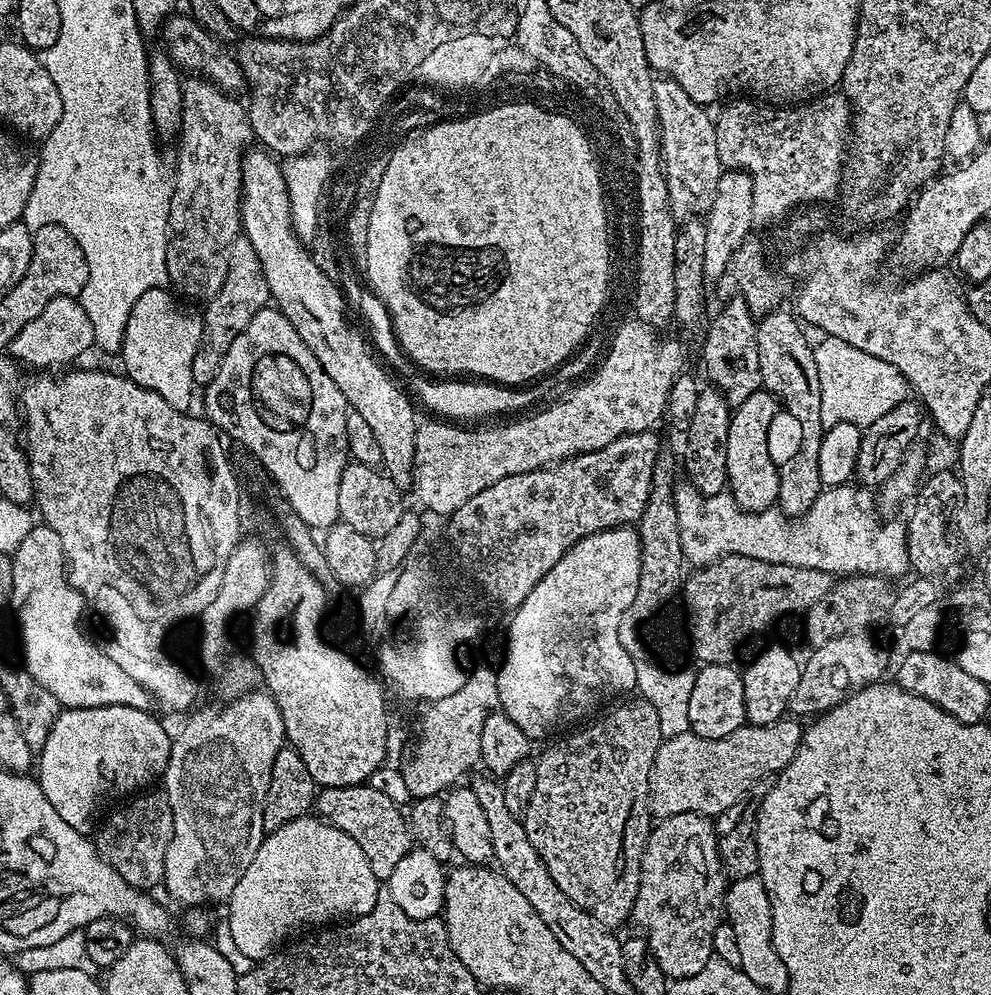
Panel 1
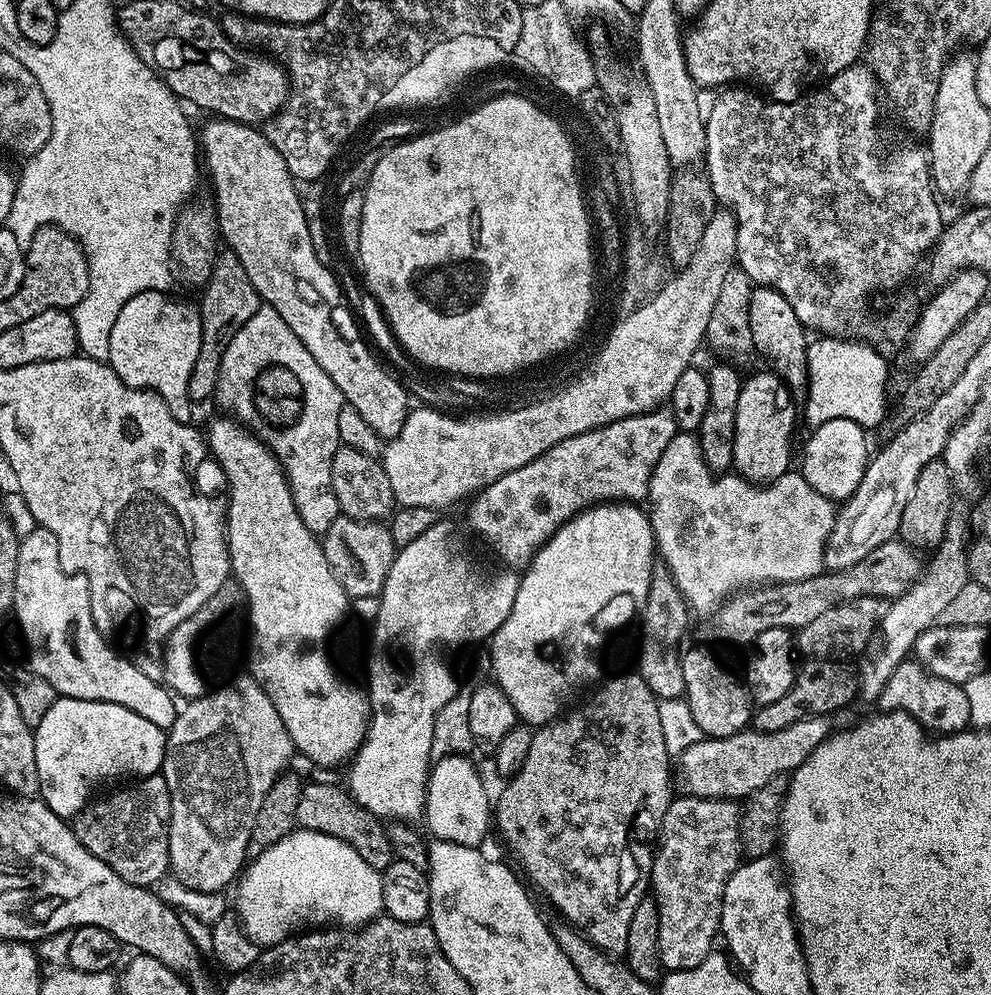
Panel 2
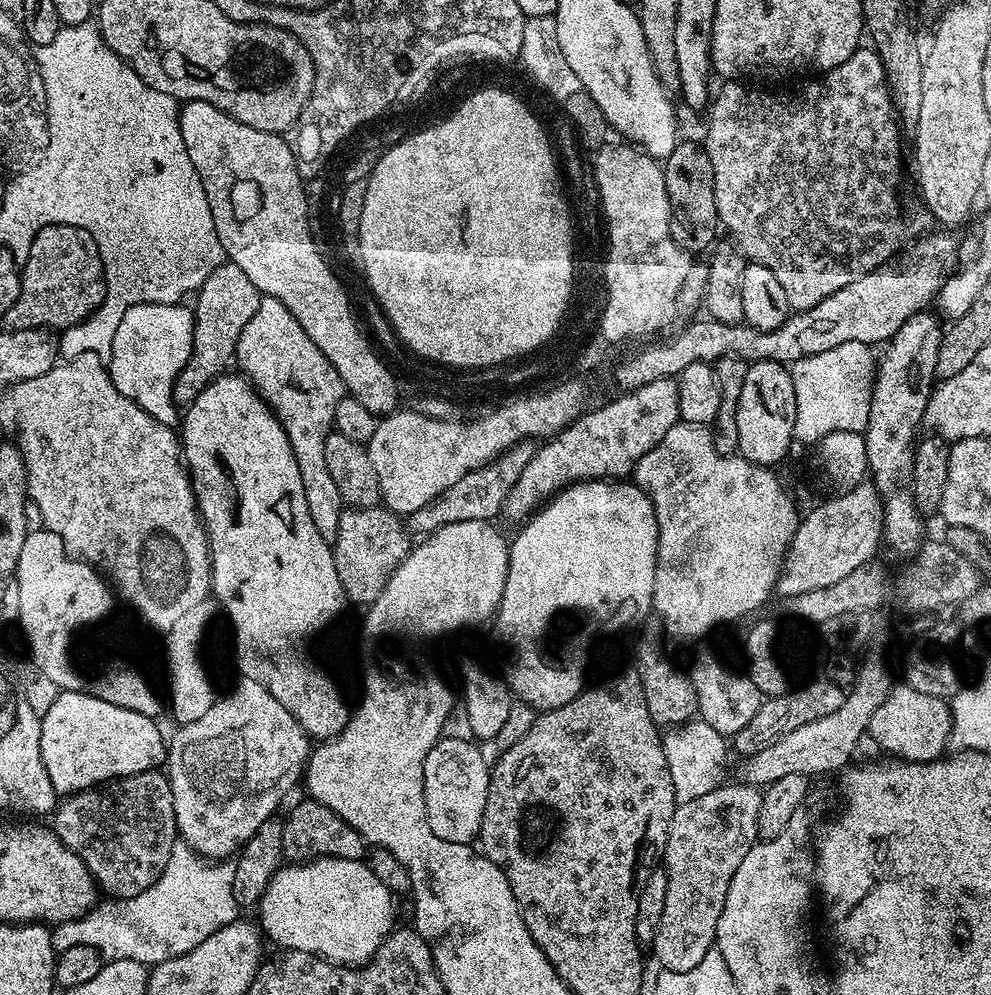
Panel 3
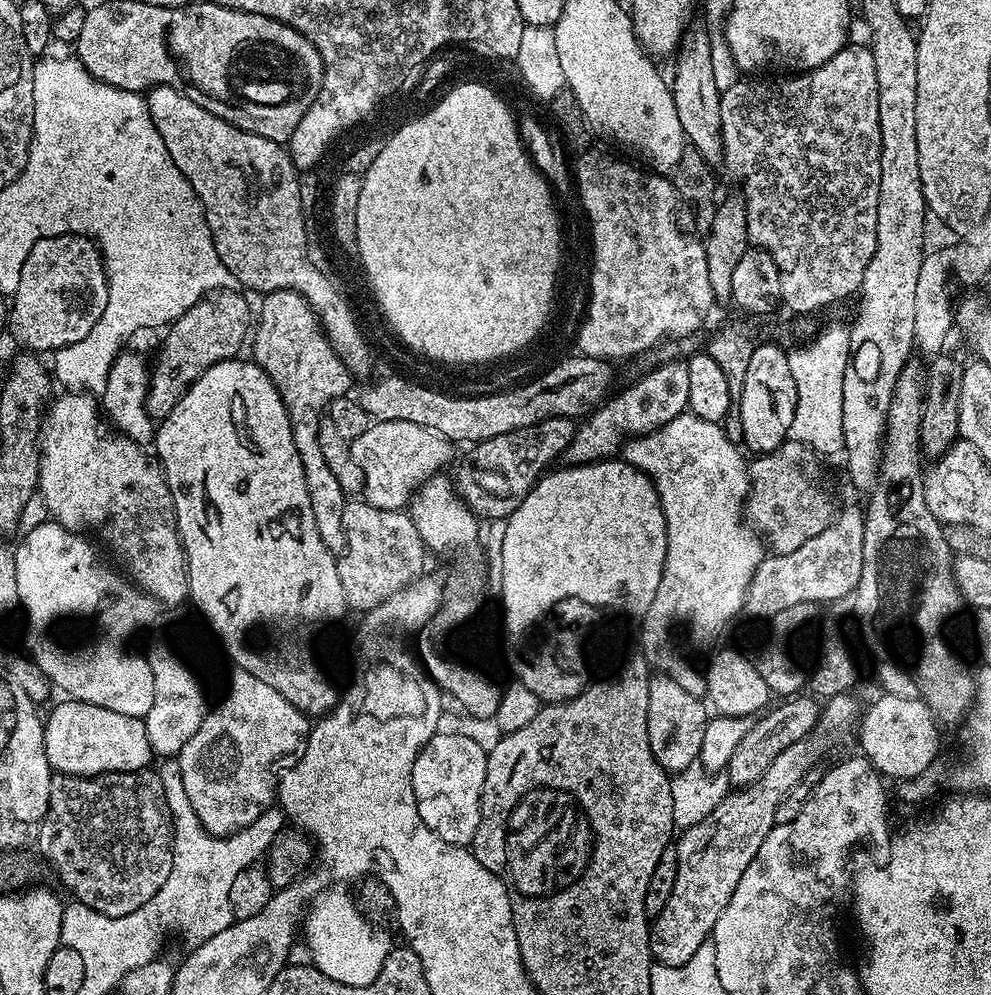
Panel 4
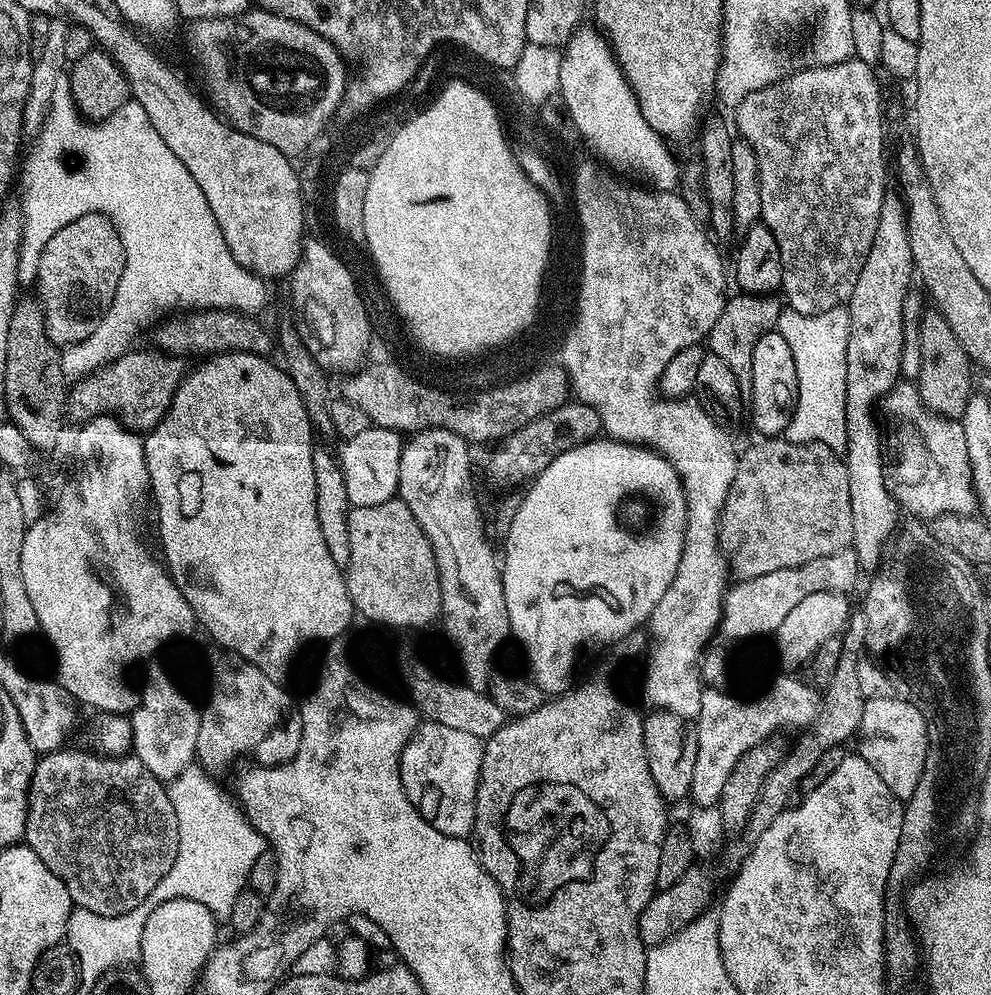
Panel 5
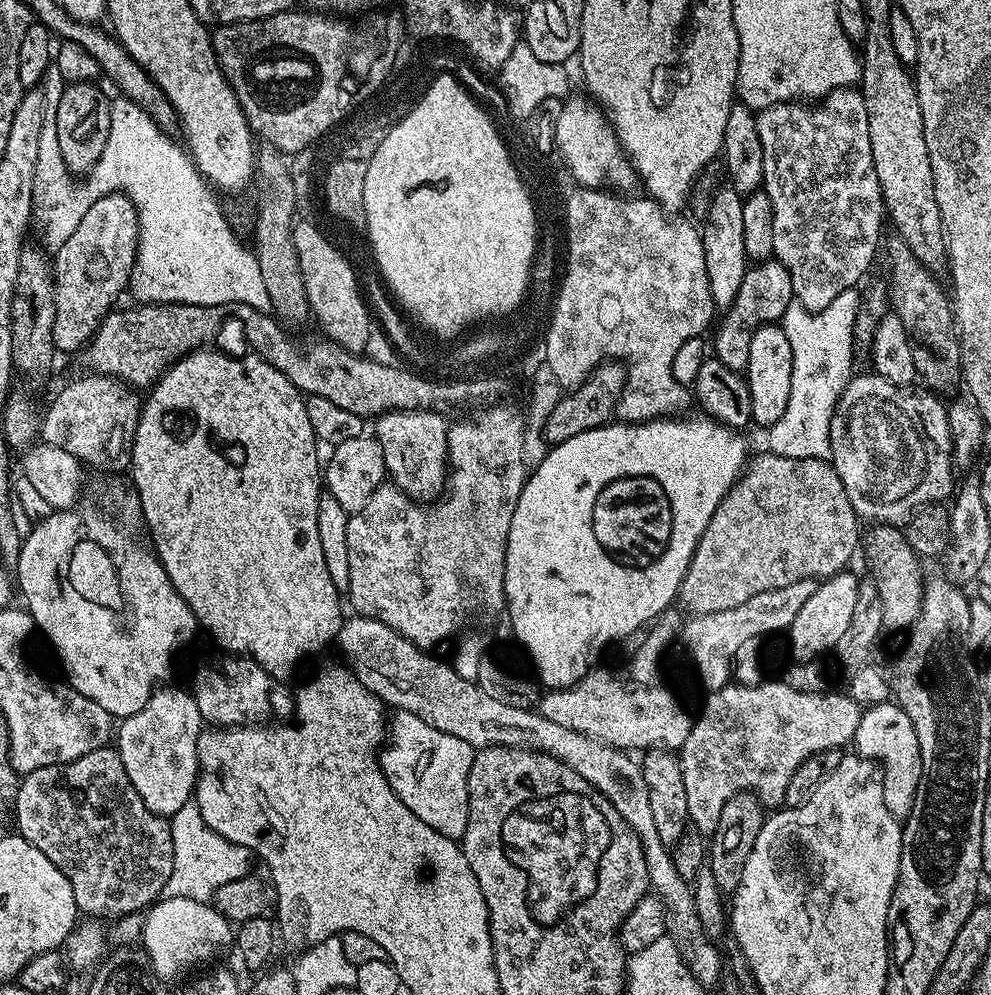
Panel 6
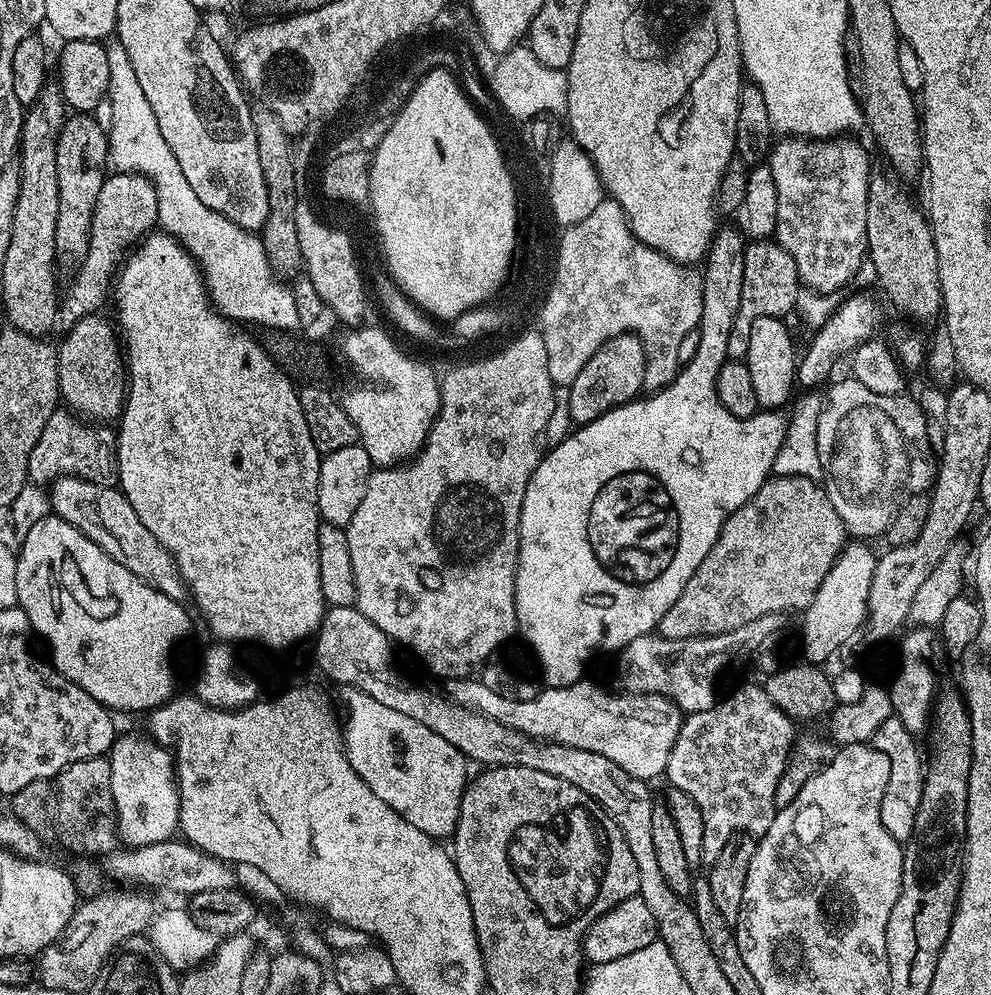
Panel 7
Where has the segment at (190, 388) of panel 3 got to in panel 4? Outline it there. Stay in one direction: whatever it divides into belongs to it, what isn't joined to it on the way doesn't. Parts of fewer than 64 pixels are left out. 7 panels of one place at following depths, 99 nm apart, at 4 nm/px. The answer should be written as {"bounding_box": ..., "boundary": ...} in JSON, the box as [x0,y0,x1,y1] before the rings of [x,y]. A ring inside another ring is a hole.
{"bounding_box":[148,291,254,421],"boundary":[[[232,291],[209,292],[163,333],[164,345],[156,356],[156,364],[154,360],[151,365],[148,382],[148,414],[153,421],[164,420],[166,414],[170,414],[170,410],[174,410],[174,406],[178,406],[180,399],[188,393],[192,383],[202,378],[210,366],[241,355],[240,347],[243,344],[245,347],[254,324],[254,308],[248,305],[243,291]]]}

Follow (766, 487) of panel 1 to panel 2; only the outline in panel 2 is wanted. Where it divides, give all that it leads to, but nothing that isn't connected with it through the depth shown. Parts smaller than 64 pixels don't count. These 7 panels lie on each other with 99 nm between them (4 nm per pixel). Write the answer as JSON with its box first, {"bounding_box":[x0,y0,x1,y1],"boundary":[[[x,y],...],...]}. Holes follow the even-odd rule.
{"bounding_box":[732,370,798,486],"boundary":[[[765,370],[756,372],[752,377],[745,379],[740,385],[738,394],[738,414],[734,418],[734,458],[732,468],[735,475],[743,476],[751,484],[757,486],[769,484],[782,478],[788,471],[792,460],[792,431],[796,428],[798,420],[798,404],[794,401],[794,393],[775,372]]]}

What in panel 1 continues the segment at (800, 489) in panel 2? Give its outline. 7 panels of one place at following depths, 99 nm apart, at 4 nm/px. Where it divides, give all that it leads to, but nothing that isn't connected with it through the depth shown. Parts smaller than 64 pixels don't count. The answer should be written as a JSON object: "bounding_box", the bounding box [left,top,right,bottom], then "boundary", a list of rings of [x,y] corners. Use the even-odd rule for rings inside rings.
{"bounding_box":[674,482,908,578],"boundary":[[[847,482],[825,487],[808,510],[790,518],[776,506],[764,512],[747,512],[738,506],[727,490],[703,496],[694,485],[677,483],[674,506],[685,561],[692,566],[707,566],[724,556],[745,556],[771,564],[789,564],[833,574],[895,578],[907,573],[908,534],[905,525],[896,520],[880,524],[879,518],[872,513],[873,493],[863,486],[851,486]]]}

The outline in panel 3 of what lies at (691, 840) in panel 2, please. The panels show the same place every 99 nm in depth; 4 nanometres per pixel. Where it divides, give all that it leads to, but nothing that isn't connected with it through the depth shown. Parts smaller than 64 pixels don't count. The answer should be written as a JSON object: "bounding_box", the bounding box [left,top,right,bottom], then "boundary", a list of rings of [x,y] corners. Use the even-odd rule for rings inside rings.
{"bounding_box":[650,782,762,971],"boundary":[[[724,782],[702,798],[677,803],[668,824],[668,841],[664,848],[662,844],[663,867],[668,874],[666,906],[662,906],[662,922],[658,922],[658,934],[650,946],[663,971],[694,970],[714,947],[730,878],[758,840],[758,810],[762,810],[761,789],[743,782]]]}

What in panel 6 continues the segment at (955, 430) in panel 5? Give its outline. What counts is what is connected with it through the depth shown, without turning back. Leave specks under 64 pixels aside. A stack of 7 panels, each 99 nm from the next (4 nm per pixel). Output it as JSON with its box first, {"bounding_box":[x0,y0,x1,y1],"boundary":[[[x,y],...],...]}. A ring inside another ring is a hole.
{"bounding_box":[830,374,953,525],"boundary":[[[875,374],[853,375],[832,415],[830,463],[845,487],[850,505],[861,521],[875,525],[903,525],[924,504],[939,504],[953,495],[952,431],[945,401],[931,391],[915,392],[915,387],[891,384]]]}

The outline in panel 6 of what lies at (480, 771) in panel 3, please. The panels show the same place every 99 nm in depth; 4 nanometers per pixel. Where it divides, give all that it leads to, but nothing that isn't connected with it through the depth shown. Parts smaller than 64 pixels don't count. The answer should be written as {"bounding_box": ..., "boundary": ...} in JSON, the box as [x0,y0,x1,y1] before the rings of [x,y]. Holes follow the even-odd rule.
{"bounding_box":[379,712,476,841],"boundary":[[[396,712],[390,720],[390,743],[379,753],[380,768],[398,798],[426,826],[459,841],[468,821],[468,779],[476,752],[462,738],[434,730],[418,714]]]}

